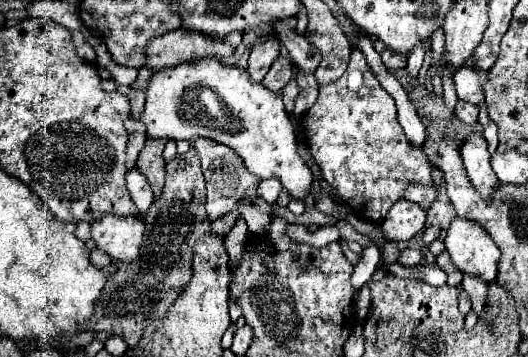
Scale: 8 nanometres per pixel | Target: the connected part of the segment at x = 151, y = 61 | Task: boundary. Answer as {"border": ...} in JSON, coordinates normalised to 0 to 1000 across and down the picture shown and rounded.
{"border":[[[337,78],[284,112],[284,123],[277,123],[273,134],[273,151],[277,151],[273,185],[295,202],[314,185],[322,190],[330,179],[360,174],[371,162],[439,157],[443,134],[424,112],[405,106],[398,112],[386,95],[375,101],[375,90],[348,90],[345,78]]]}

